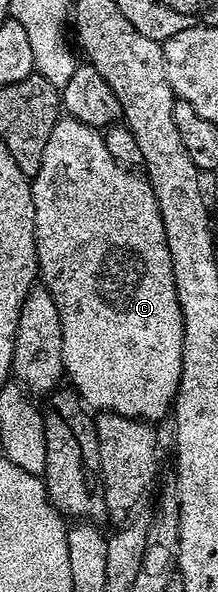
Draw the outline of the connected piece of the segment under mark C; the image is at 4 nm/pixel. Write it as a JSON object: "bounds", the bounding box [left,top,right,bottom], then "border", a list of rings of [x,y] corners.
{"bounds":[30,116,183,424],"border":[[[70,116],[60,117],[59,122],[53,128],[53,132],[49,132],[49,144],[45,144],[45,156],[41,156],[41,168],[37,171],[34,178],[30,179],[31,195],[33,196],[33,208],[35,209],[35,254],[39,257],[38,273],[41,275],[42,285],[46,286],[47,291],[53,296],[53,300],[57,304],[57,312],[61,316],[61,324],[63,325],[63,368],[66,377],[71,378],[70,385],[73,387],[76,394],[83,399],[84,403],[92,411],[106,412],[109,414],[120,414],[126,418],[142,418],[144,422],[152,424],[158,423],[158,418],[163,418],[172,413],[173,403],[175,401],[175,393],[179,387],[181,380],[181,348],[183,347],[183,321],[181,320],[181,308],[177,300],[177,288],[175,287],[175,280],[173,278],[173,264],[171,263],[171,256],[169,254],[169,244],[165,238],[165,228],[161,220],[161,212],[157,208],[157,200],[153,196],[153,188],[147,183],[146,177],[139,178],[134,169],[121,166],[118,162],[113,160],[113,156],[109,156],[109,148],[105,148],[105,140],[102,133],[96,127],[86,126],[81,124],[81,120],[72,118]]]}

